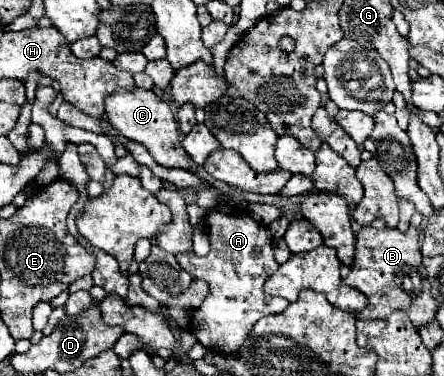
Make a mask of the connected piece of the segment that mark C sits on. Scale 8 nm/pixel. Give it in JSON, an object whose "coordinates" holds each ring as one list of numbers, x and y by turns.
{"coordinates":[[134,88,132,92,118,90,118,94,112,94,106,98,106,118,116,130,120,130,126,138,140,142,146,146,146,150,152,154,152,158,164,166,164,168,182,168,188,172,196,172,190,156,180,144,180,134,178,134,178,124,172,114,172,108,168,102,160,100,156,92,152,90,142,90]]}

